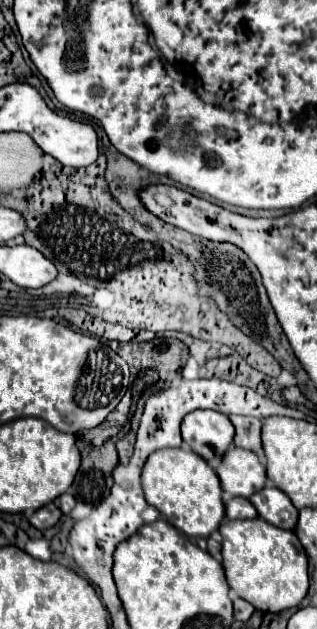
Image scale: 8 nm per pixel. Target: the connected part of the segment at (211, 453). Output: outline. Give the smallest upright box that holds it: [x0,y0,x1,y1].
[182,410,234,464]

